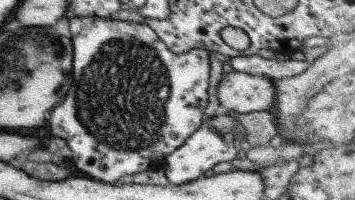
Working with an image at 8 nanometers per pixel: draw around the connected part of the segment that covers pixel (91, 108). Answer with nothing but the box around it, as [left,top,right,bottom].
[48,17,210,184]

